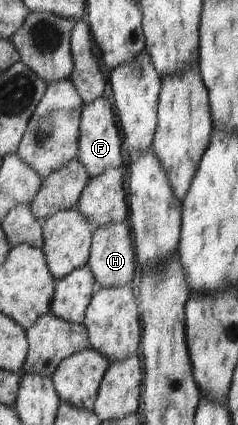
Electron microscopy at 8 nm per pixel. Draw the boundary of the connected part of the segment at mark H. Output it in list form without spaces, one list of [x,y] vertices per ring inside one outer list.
[[[127,223],[101,224],[94,230],[89,266],[100,287],[125,287],[138,279],[137,255]]]

